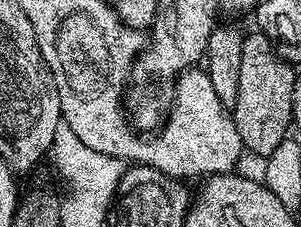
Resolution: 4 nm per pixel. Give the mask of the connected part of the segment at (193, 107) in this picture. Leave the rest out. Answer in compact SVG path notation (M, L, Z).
M190 69L177 77L173 107L155 138L161 147L177 147L173 151L173 163L177 166L176 174L185 181L196 175L230 174L243 156L239 129L235 129L232 114L219 101L204 69Z

